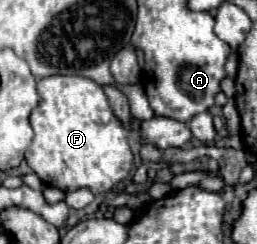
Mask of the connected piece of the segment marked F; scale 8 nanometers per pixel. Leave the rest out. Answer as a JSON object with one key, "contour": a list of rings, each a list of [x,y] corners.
{"contour":[[[48,76],[38,80],[36,90],[40,94],[40,102],[30,114],[34,140],[26,150],[28,166],[38,174],[42,182],[58,186],[60,190],[78,190],[86,186],[94,194],[112,190],[130,172],[132,150],[128,146],[128,130],[112,114],[102,86],[84,76]]]}

